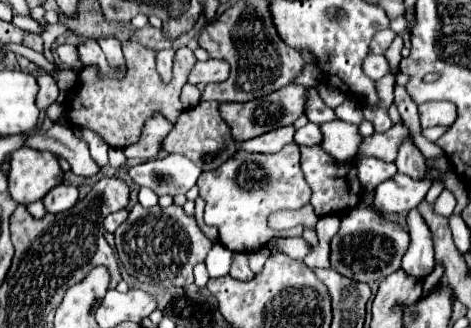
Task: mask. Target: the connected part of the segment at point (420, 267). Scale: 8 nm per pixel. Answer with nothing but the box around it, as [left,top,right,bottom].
[402,209,434,279]

